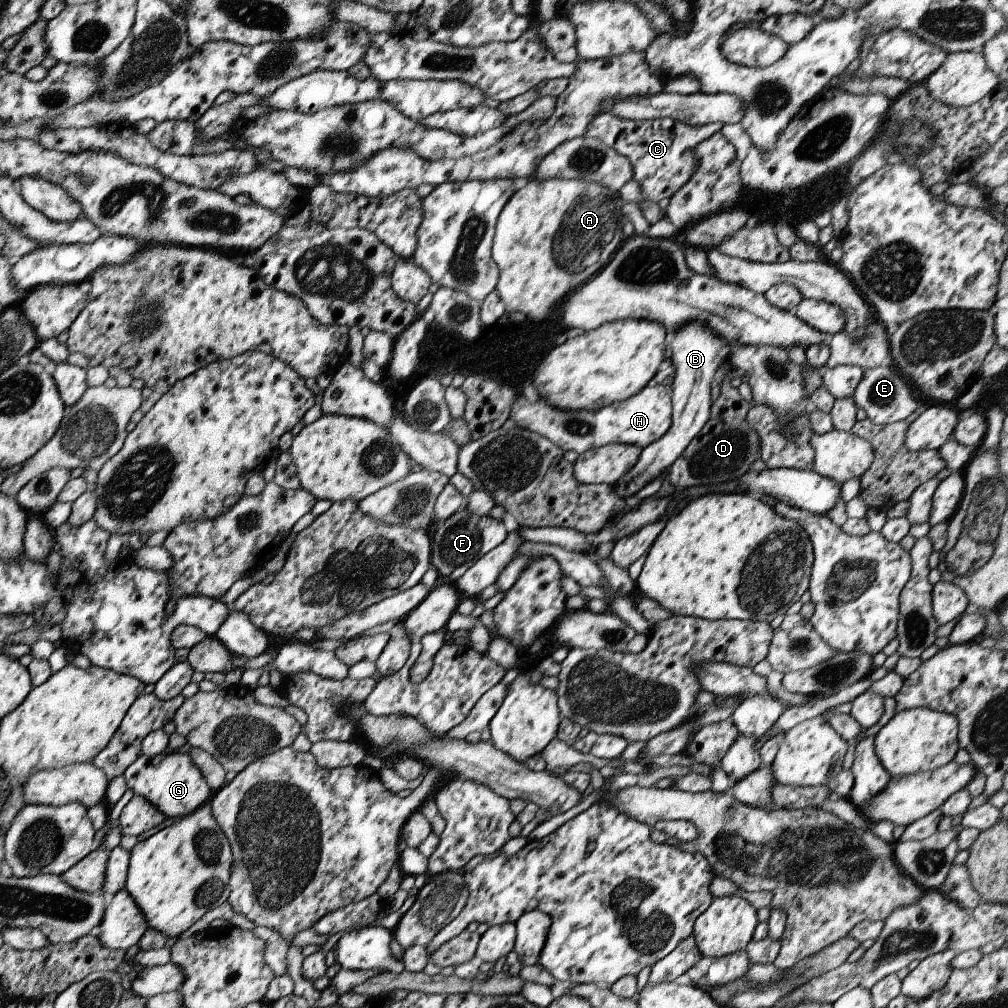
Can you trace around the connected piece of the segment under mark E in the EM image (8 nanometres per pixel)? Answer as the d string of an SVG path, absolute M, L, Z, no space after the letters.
M881 365L863 372L863 378L851 397L857 407L864 409L868 419L876 425L900 423L913 414L919 406L916 396L912 394L907 379L893 365Z

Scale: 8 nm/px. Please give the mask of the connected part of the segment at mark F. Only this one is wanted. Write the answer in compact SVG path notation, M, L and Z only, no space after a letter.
M464 505L446 520L438 522L431 538L431 564L436 567L441 582L456 583L476 562L508 537L503 522L489 515L471 514Z

